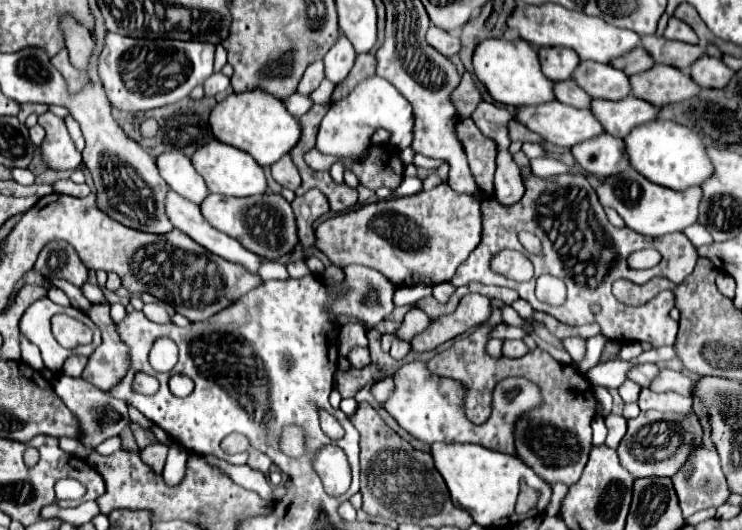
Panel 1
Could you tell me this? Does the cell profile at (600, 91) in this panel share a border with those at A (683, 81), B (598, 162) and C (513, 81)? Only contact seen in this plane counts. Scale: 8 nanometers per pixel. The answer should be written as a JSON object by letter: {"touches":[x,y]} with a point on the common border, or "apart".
{"A":{"touches":[630,84]},"B":"apart","C":"apart"}

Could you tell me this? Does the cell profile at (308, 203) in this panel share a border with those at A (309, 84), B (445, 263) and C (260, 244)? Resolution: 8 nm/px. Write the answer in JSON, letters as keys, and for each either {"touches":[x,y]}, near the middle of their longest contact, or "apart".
{"A":"apart","B":{"touches":[314,236]},"C":{"touches":[295,223]}}

